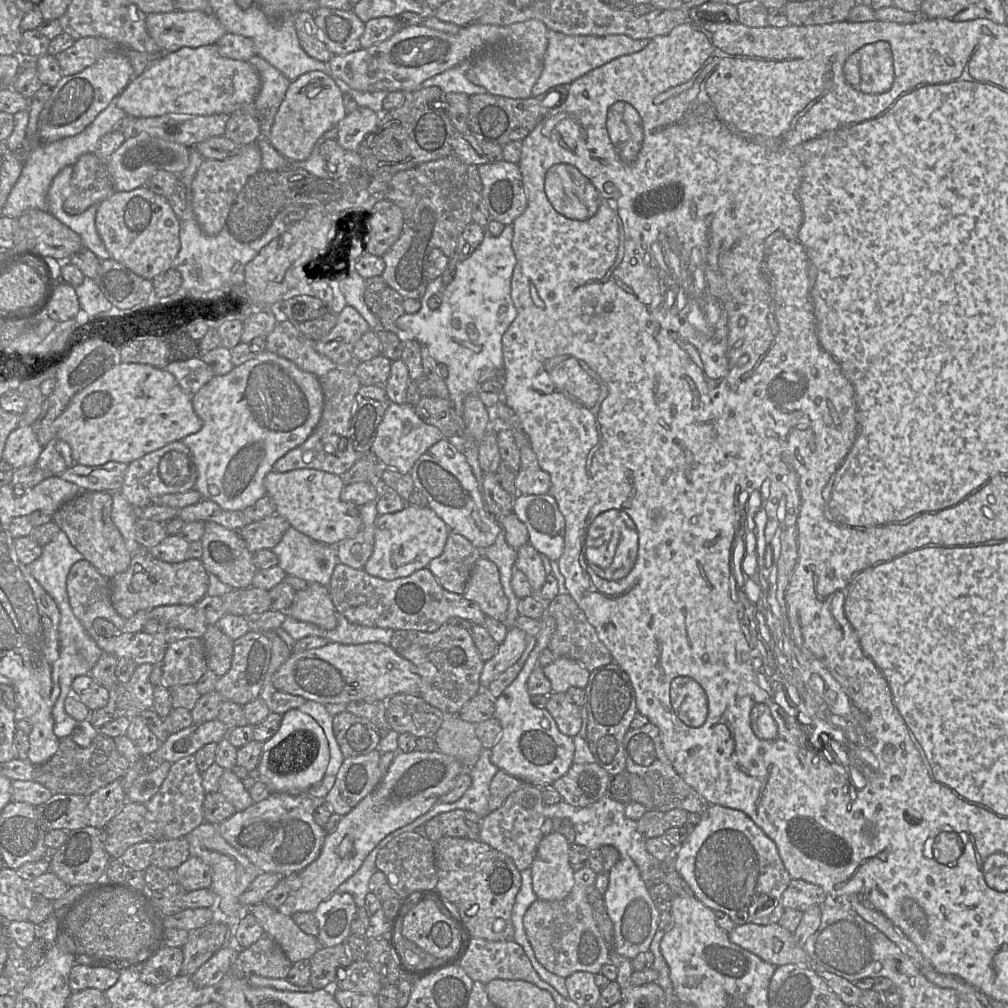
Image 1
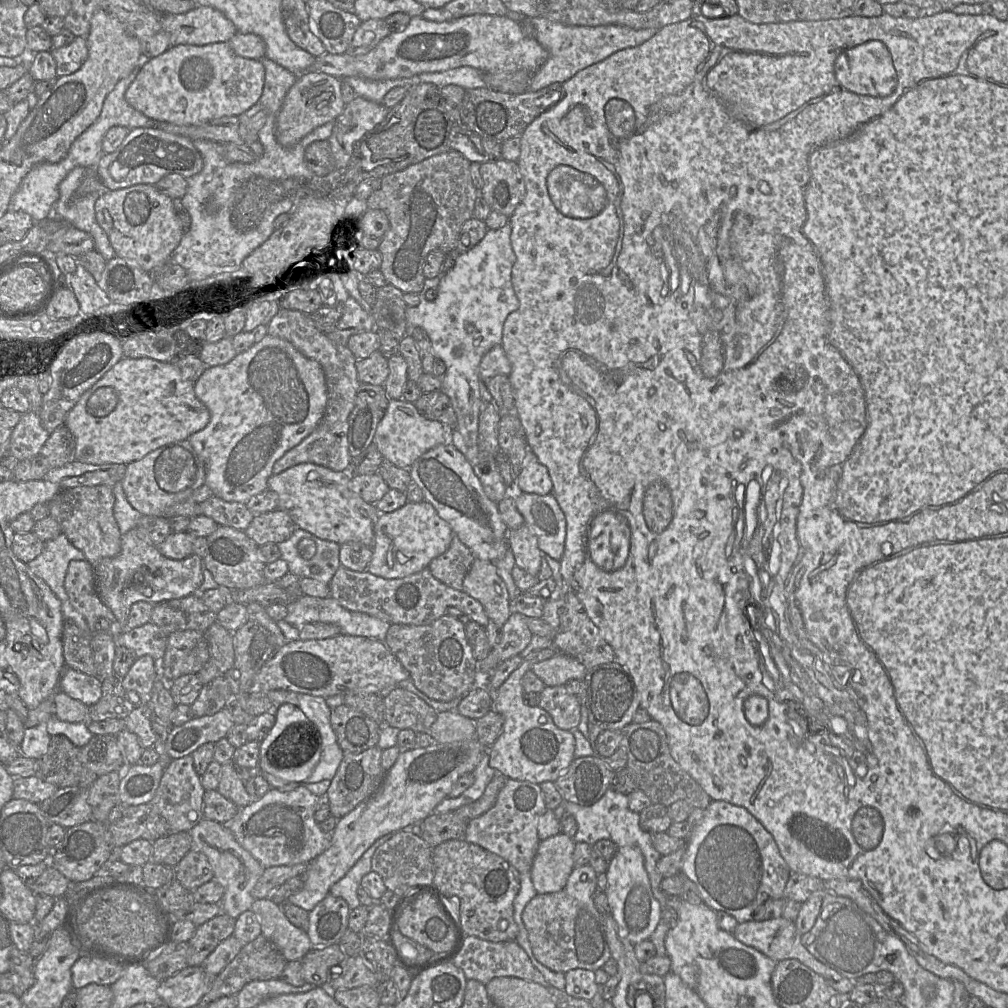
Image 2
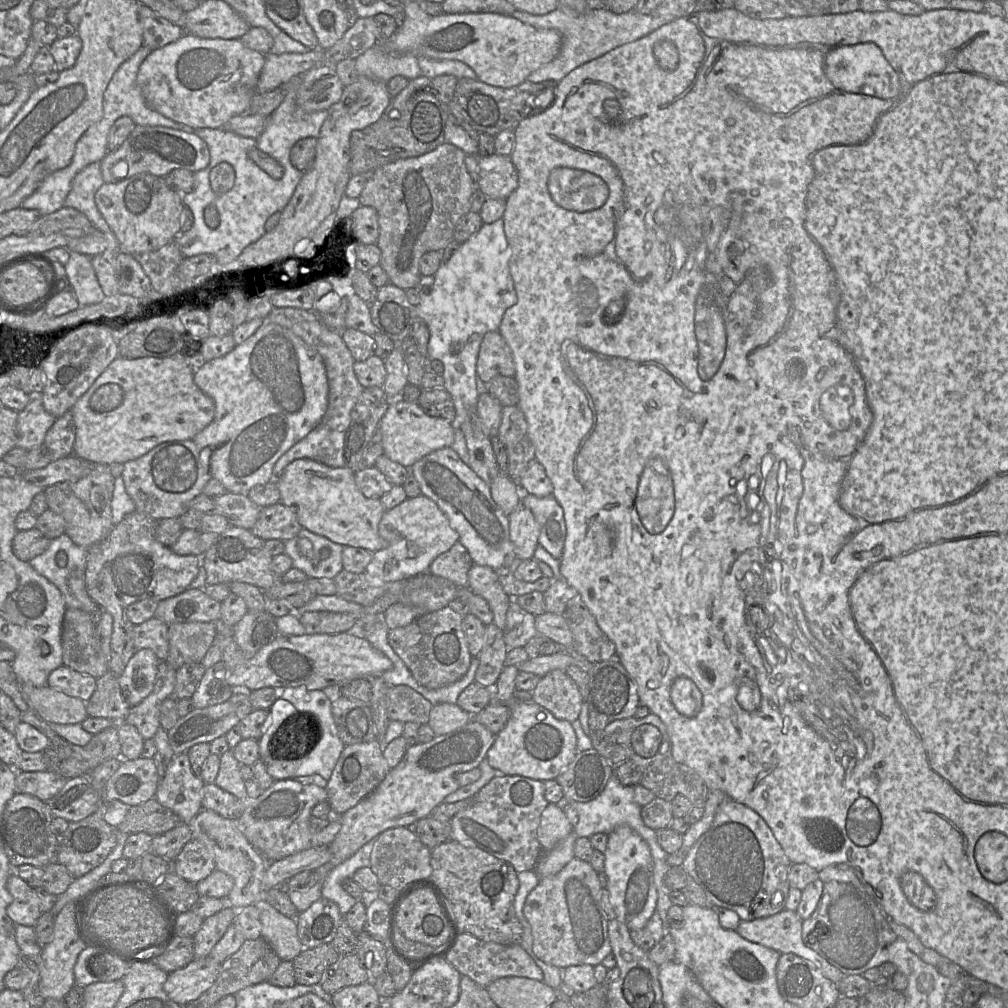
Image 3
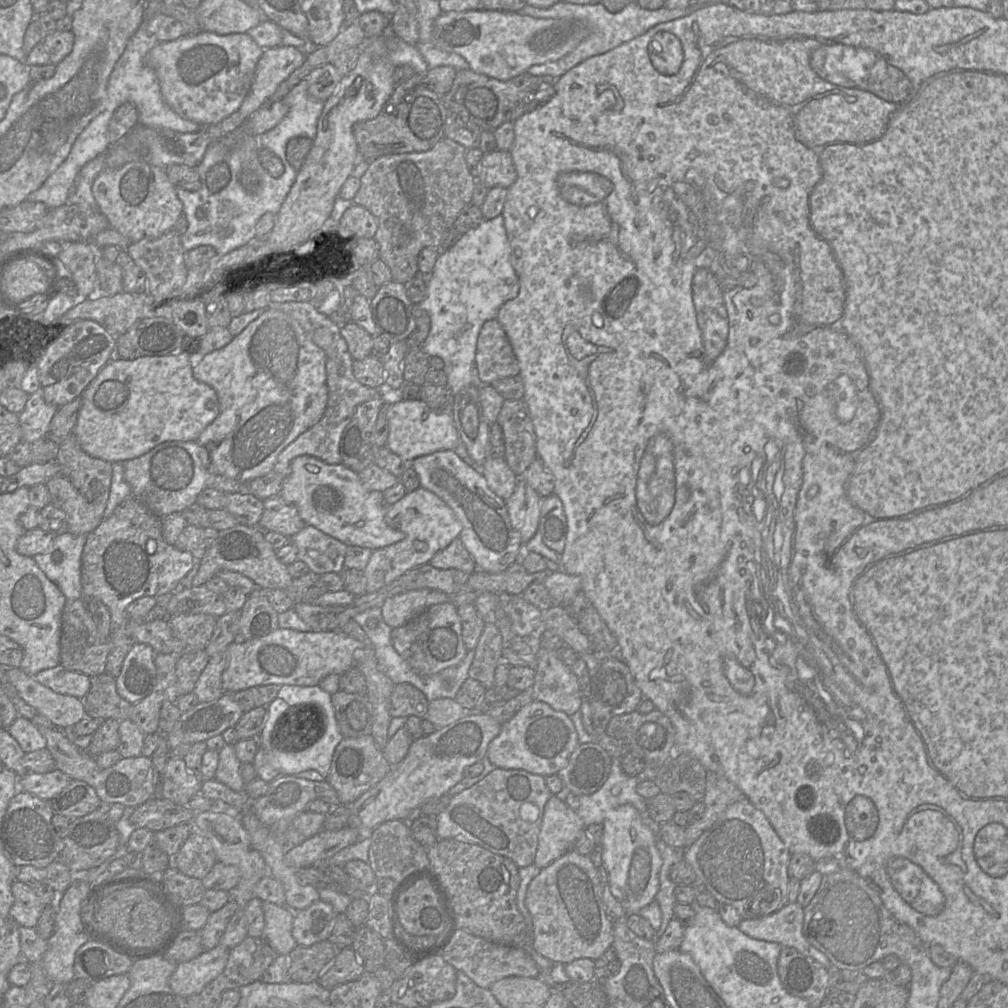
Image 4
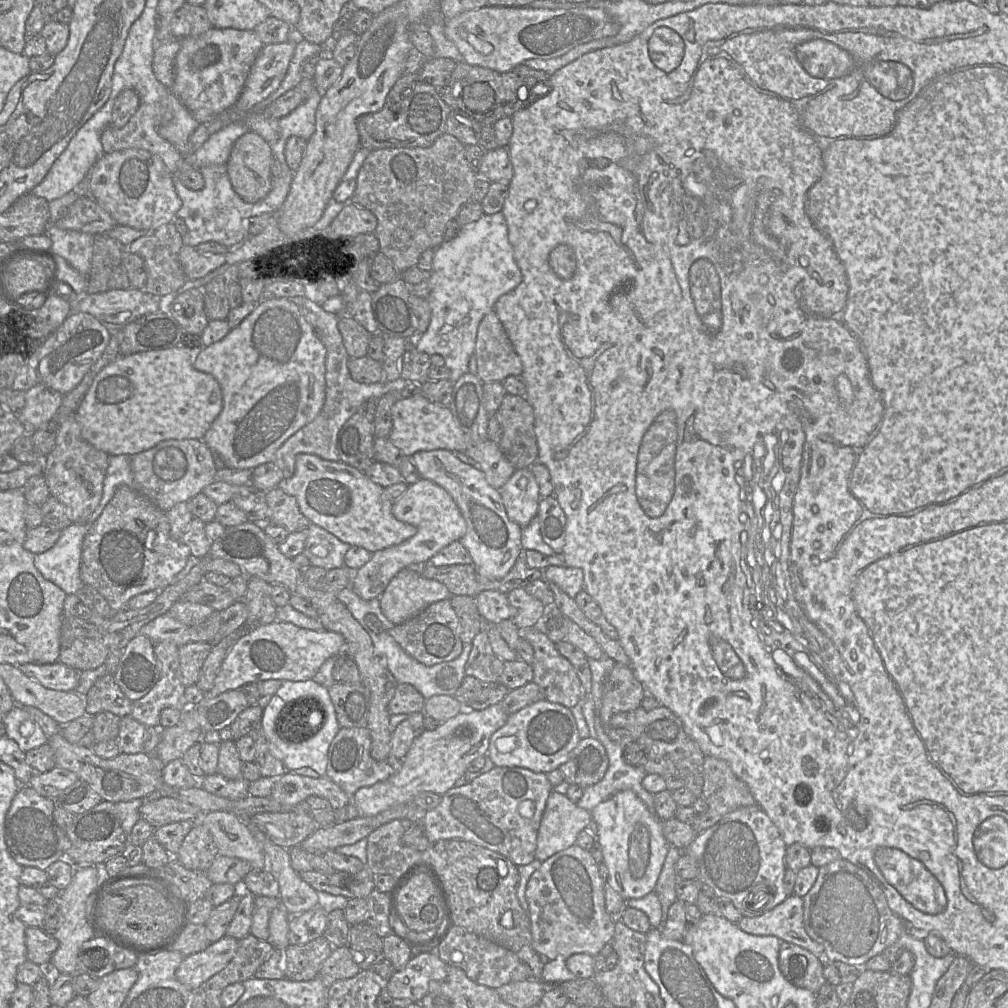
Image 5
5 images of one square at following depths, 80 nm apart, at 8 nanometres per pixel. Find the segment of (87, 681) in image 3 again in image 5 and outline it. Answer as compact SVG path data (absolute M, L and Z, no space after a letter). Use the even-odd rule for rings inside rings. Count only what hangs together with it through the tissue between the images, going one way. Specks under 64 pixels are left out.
M57 661L52 664L25 663L18 666L21 671L46 688L58 691L75 691L79 685L80 672Z

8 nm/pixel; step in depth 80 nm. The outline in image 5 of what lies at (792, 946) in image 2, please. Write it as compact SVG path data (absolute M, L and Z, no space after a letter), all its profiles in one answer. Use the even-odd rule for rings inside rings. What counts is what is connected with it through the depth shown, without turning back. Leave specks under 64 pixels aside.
M789 895L774 909L759 916L744 916L737 923L744 932L756 936L776 936L781 941L796 944L817 956L823 965L829 963L824 947L812 940L803 924L803 898Z

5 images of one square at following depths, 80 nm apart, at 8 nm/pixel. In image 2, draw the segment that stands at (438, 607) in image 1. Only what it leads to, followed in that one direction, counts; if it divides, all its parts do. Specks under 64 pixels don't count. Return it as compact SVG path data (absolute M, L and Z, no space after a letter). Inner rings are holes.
M340 566L334 574L330 597L350 611L361 612L393 624L428 625L446 614L448 607L459 609L466 620L485 627L490 619L482 604L462 590L453 589L437 580L428 568L399 579L385 579L368 571L357 572Z

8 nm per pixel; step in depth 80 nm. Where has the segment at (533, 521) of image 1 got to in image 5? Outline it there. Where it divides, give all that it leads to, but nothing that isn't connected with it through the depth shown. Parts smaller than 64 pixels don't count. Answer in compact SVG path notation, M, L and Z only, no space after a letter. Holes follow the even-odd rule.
M554 495L541 498L537 517L543 541L556 553L562 553L566 516Z

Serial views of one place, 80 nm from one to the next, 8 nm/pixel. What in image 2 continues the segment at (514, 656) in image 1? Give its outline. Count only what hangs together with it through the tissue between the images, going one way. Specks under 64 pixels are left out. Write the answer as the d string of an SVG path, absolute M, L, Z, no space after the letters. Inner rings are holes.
M512 612L502 627L501 641L492 648L480 663L481 672L492 677L497 666L503 661L521 654L533 637L526 623L526 616Z

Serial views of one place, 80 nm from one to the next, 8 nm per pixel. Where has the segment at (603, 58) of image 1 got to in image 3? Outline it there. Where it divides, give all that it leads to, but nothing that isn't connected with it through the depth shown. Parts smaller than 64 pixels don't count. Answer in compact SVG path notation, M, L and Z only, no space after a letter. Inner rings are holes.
M560 7L544 15L534 15L515 10L511 16L535 28L553 29L561 34L562 45L557 57L529 75L528 80L534 83L559 82L579 66L599 58L619 46L643 38L659 27L675 20L670 15L641 14L636 10L615 14L604 8L591 9L578 16L569 16Z

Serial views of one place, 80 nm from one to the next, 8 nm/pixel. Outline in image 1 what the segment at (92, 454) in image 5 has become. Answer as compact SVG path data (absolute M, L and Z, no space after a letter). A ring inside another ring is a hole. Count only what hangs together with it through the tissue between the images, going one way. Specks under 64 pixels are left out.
M84 491L64 503L52 516L72 546L107 579L124 572L131 561L124 539L111 519L112 504L110 492Z

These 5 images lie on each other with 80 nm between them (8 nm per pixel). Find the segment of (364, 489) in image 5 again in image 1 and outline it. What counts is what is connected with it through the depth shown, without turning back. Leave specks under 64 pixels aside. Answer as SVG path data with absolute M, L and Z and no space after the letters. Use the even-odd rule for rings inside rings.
M307 468L284 473L272 470L263 483L267 495L275 503L276 513L284 517L291 527L318 542L337 545L360 531L360 507L341 500L345 484L339 475Z

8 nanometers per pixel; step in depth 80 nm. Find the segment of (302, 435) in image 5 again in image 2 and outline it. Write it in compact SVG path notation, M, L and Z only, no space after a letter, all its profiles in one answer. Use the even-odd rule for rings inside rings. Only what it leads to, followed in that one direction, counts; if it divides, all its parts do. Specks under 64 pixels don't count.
M281 308L267 326L268 334L290 342L305 357L315 360L322 367L327 386L327 405L317 427L297 446L287 451L273 466L273 474L302 463L313 463L334 471L348 471L352 459L348 450L348 417L356 402L361 382L356 371L356 358L349 348L332 341L320 332L309 315L297 310Z

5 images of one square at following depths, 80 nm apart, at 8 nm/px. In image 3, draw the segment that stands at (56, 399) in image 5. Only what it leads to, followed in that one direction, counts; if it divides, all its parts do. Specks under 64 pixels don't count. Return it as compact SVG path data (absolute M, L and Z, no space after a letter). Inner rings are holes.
M32 395L28 405L18 413L17 447L29 451L43 445L55 419L45 410L40 395Z

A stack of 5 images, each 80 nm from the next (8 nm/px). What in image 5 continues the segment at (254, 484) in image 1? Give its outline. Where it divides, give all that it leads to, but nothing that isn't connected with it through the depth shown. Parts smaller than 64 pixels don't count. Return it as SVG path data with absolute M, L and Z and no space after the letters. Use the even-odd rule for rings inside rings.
M287 298L260 301L256 304L252 313L248 315L239 326L231 329L222 340L203 348L195 360L194 368L197 371L210 374L218 381L223 397L222 411L213 421L202 440L211 451L223 461L226 468L253 470L261 464L275 461L275 454L280 446L299 429L310 423L319 414L324 405L326 396L325 359L325 346L316 335L312 326L300 314L297 306L293 302Z

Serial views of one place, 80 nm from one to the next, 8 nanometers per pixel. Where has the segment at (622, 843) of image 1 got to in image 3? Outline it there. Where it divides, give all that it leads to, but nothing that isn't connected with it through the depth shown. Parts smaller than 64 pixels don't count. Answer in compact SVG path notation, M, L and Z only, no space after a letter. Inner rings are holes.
M612 774L603 791L593 800L588 802L572 801L571 804L578 813L578 823L574 827L577 837L590 838L596 833L610 834L614 829L621 825L627 825L639 834L648 844L653 859L653 877L657 889L656 911L663 923L664 935L669 933L667 919L668 909L672 906L669 888L665 884L665 875L669 869L667 854L657 841L656 831L647 827L641 817L642 807L634 799L634 787L622 785L617 777Z

